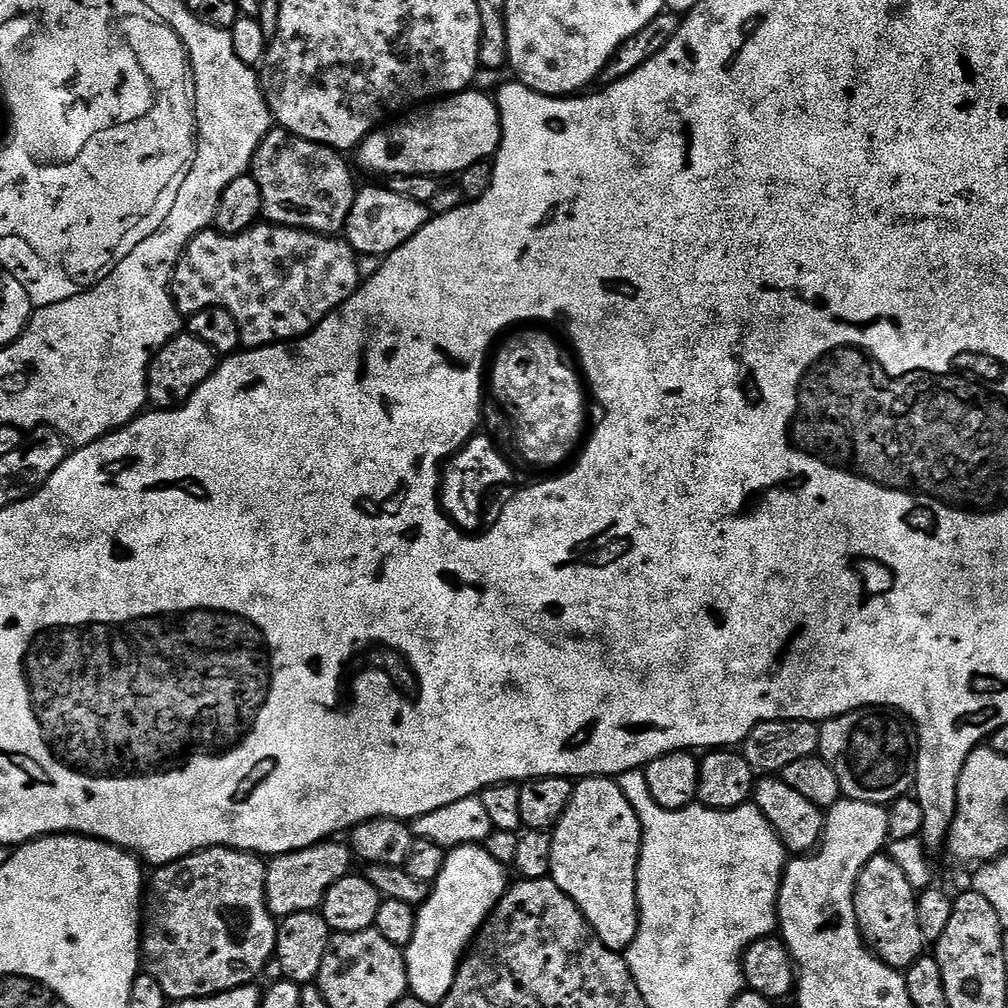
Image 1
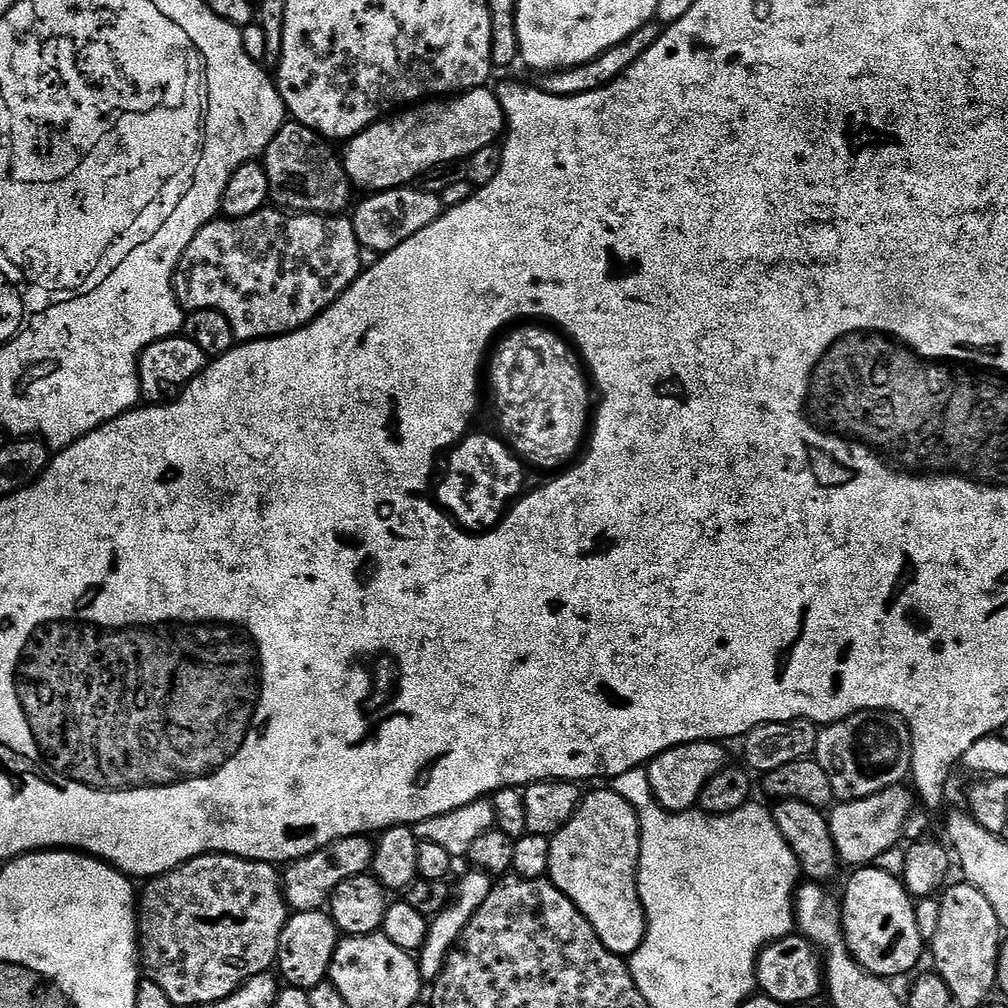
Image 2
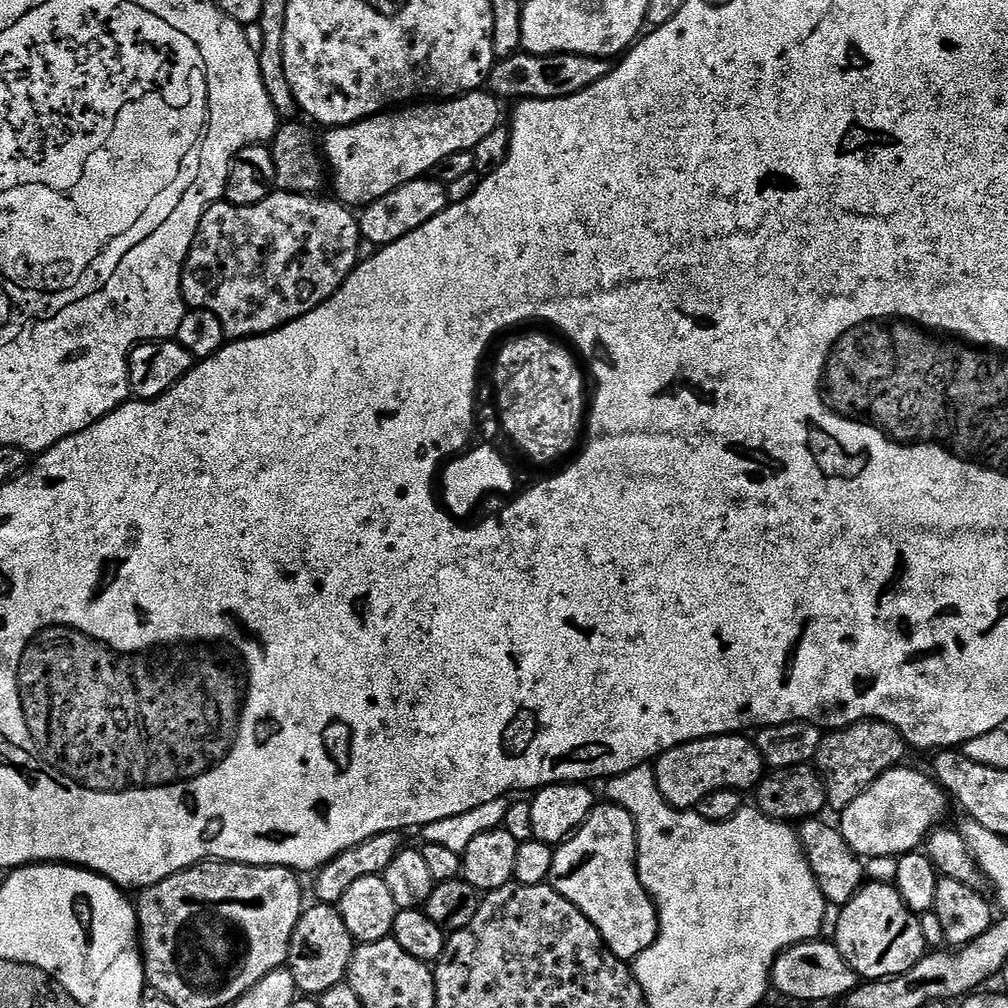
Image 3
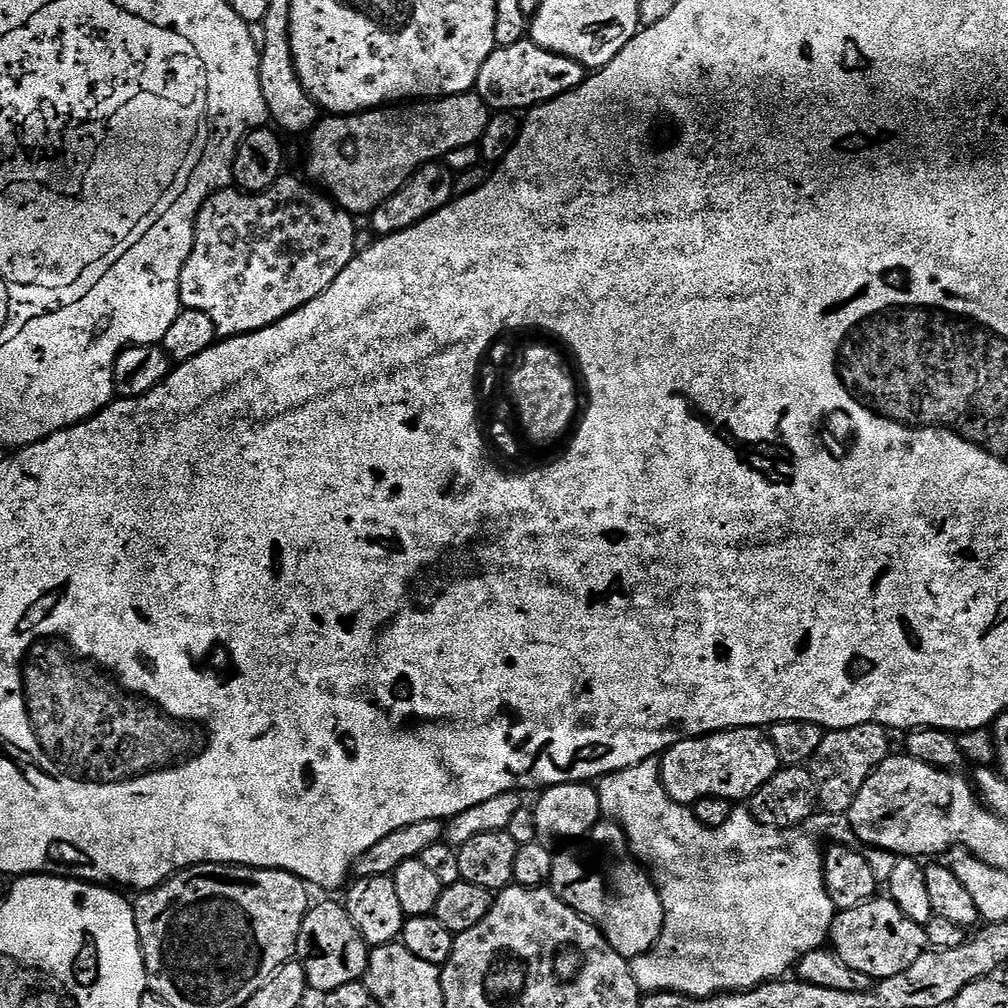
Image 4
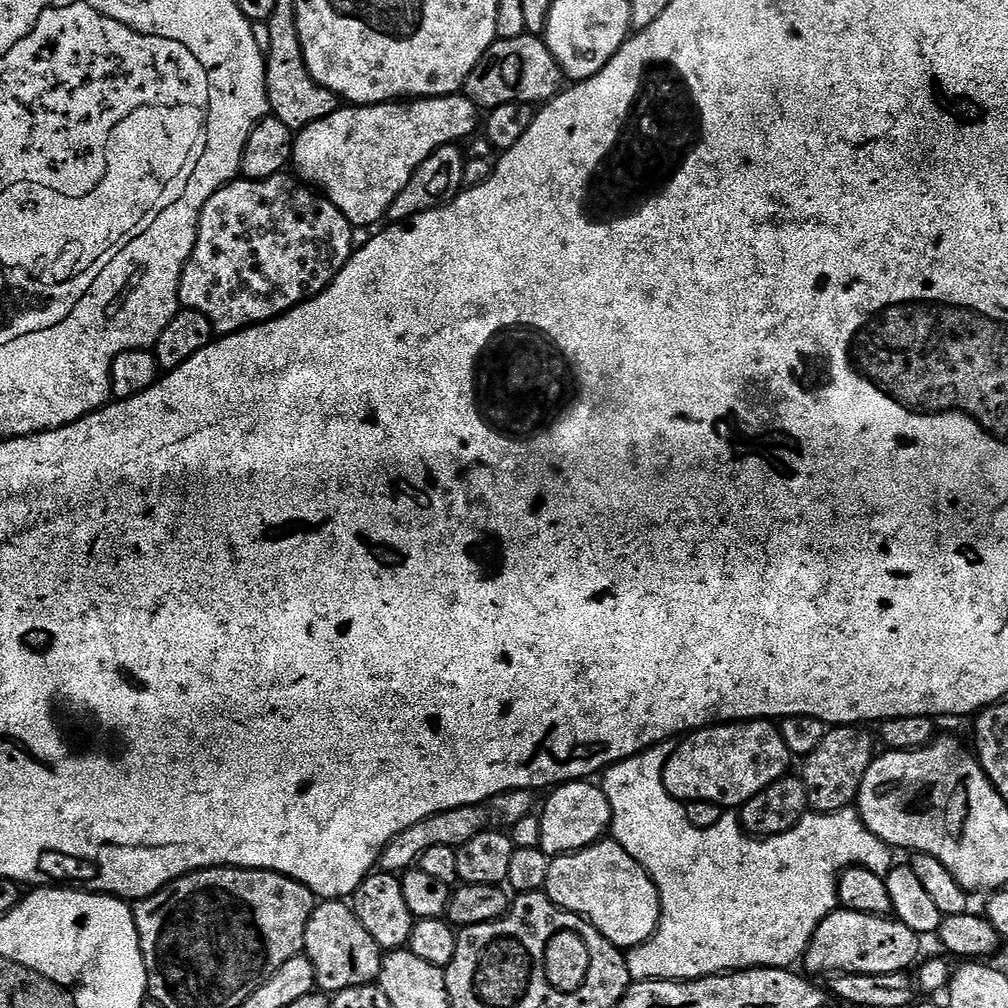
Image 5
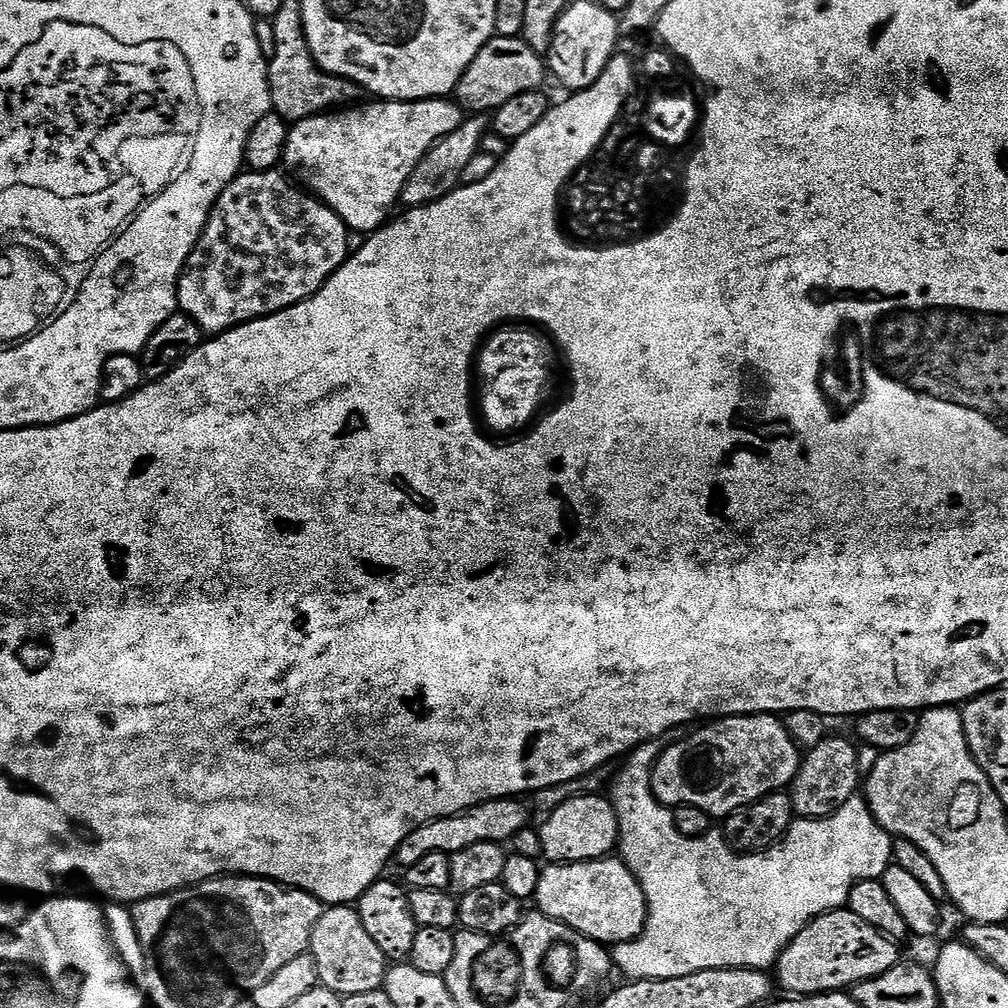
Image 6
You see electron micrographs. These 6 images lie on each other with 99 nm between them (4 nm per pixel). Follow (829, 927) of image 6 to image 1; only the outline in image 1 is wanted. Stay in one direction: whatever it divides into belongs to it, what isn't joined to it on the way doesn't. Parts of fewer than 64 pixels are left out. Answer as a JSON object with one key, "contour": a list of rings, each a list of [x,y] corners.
{"contour":[[[886,854],[870,858],[856,883],[856,925],[864,943],[872,955],[897,970],[908,969],[926,952],[922,930],[918,930],[917,895],[917,889],[906,882],[906,874]]]}

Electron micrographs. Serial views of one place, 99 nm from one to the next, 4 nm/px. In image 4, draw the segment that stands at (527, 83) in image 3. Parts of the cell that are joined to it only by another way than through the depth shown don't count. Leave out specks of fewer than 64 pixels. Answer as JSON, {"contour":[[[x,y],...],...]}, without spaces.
{"contour":[[[525,38],[514,42],[514,46],[502,46],[492,51],[490,58],[486,58],[486,62],[482,62],[482,70],[478,70],[474,91],[492,112],[515,112],[520,114],[525,110],[535,108],[537,104],[548,103],[554,97],[561,96],[563,92],[577,91],[580,85],[585,83],[585,80],[586,69],[583,64],[569,56],[560,56],[556,52],[539,48],[532,39]]]}

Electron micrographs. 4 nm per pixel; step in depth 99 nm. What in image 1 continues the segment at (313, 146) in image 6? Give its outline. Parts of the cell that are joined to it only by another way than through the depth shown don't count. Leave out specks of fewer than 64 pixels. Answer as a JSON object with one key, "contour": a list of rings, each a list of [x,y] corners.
{"contour":[[[465,90],[425,103],[403,118],[385,123],[360,143],[358,155],[366,171],[377,172],[384,178],[404,175],[445,178],[455,177],[483,160],[491,161],[499,148],[500,112],[495,99],[484,90]]]}

